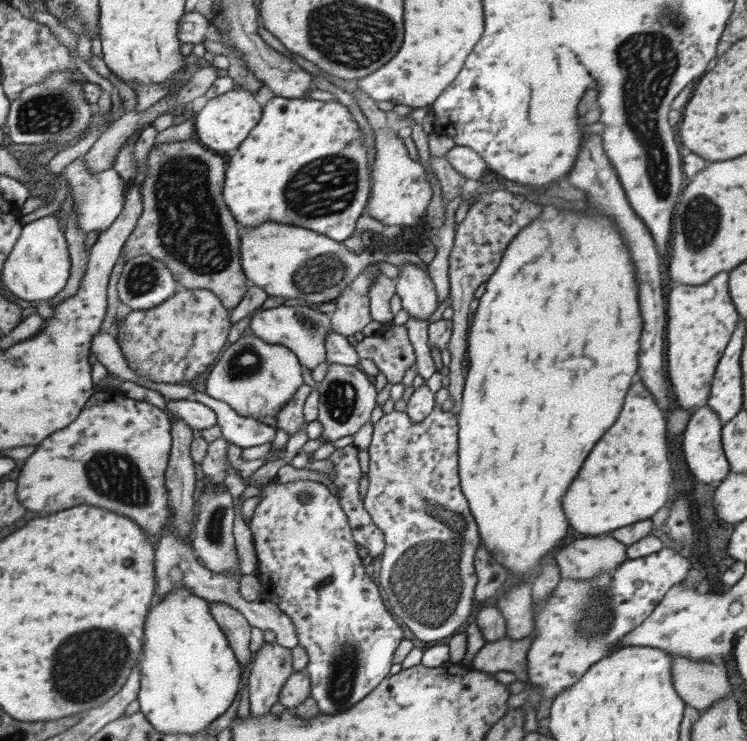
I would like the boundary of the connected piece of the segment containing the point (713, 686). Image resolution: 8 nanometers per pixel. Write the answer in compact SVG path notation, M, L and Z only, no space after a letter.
M675 653L670 655L670 678L679 698L699 712L720 698L731 694L723 664L713 661L690 661Z

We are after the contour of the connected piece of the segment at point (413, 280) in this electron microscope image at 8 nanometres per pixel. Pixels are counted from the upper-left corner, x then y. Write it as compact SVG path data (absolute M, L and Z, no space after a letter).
M404 263L397 266L398 277L393 280L395 294L401 301L401 308L409 318L427 320L439 304L434 285L426 274L425 269Z

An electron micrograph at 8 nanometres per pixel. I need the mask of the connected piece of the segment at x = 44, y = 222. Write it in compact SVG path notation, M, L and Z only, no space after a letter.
M46 215L24 224L19 231L16 243L1 270L1 283L13 296L35 302L48 300L61 292L69 279L71 262L63 233L57 219Z

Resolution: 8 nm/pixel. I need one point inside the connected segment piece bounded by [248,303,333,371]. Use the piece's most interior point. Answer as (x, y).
(302, 330)

